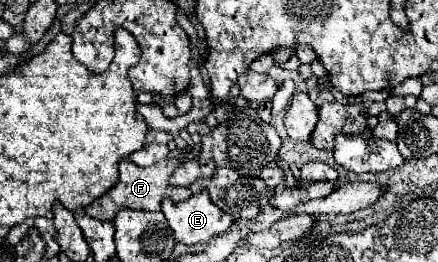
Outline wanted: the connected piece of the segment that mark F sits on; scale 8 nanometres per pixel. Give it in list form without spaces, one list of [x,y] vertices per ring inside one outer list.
[[[123,159],[119,163],[119,183],[111,187],[103,197],[95,199],[91,205],[87,205],[83,211],[89,217],[101,219],[101,221],[111,221],[117,211],[129,207],[129,209],[141,209],[141,211],[157,211],[161,207],[161,199],[165,197],[165,191],[169,187],[169,177],[179,165],[177,159],[163,159],[151,167],[139,167],[131,163],[129,159]]]

